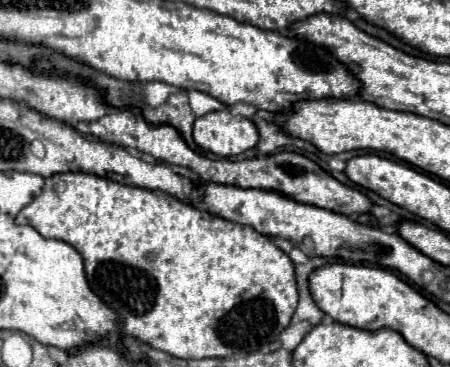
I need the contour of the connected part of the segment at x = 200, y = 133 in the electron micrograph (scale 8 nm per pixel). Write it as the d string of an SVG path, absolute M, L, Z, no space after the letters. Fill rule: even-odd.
M224 108L196 118L194 140L200 148L228 158L254 148L260 136L250 118L236 116Z

